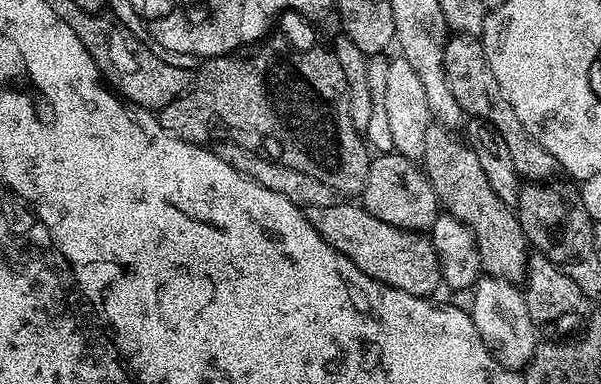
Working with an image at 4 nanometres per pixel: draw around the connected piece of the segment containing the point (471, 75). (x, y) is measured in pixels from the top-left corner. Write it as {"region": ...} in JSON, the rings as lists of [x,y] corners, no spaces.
{"region":[[[474,36],[451,37],[442,53],[442,63],[444,64],[444,76],[448,84],[448,92],[452,92],[452,96],[456,98],[456,104],[462,109],[463,115],[484,120],[502,137],[504,148],[508,148],[508,156],[512,156],[512,168],[516,168],[519,179],[526,182],[541,182],[553,179],[555,177],[554,170],[559,169],[556,156],[552,156],[552,152],[548,152],[548,148],[544,148],[536,140],[532,140],[530,133],[520,124],[516,112],[512,112],[508,100],[504,100],[504,96],[500,92],[500,84],[496,84],[496,76],[492,76],[492,72],[488,68],[488,60],[484,56],[481,41]]]}

